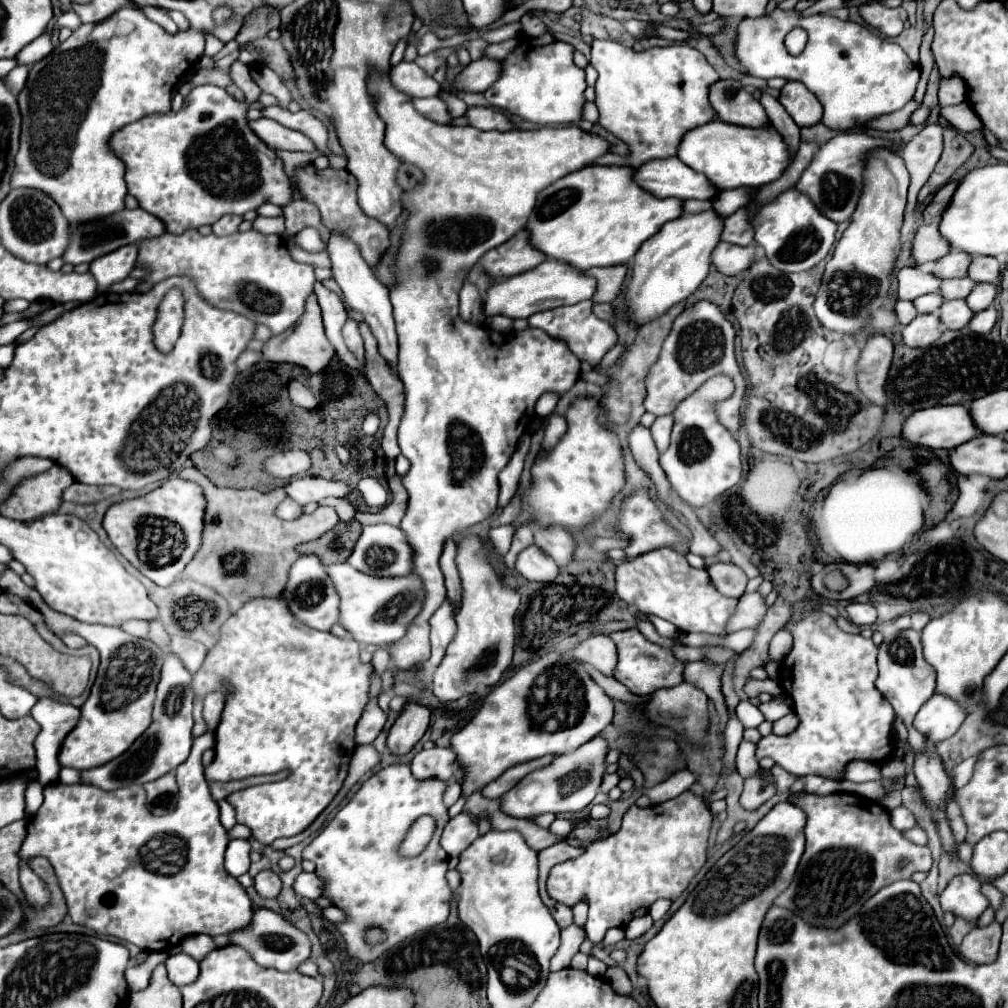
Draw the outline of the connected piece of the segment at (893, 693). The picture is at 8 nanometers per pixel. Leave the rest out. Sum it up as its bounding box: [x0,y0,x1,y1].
[875,629,935,753]

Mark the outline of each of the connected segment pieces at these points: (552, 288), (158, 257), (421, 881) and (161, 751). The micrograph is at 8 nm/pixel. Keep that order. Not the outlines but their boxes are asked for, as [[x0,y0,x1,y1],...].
[[485,259,597,319],[137,229,315,335],[303,763,453,963],[79,653,197,791]]

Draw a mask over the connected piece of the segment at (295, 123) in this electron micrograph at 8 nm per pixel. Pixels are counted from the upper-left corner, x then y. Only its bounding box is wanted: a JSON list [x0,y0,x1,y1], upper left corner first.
[263,107,327,151]

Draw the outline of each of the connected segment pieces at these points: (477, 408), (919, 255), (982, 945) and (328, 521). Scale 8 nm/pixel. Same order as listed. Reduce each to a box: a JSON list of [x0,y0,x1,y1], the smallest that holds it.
[[367,71,611,669],[913,181,959,265],[959,921,1001,963],[179,467,339,611]]

